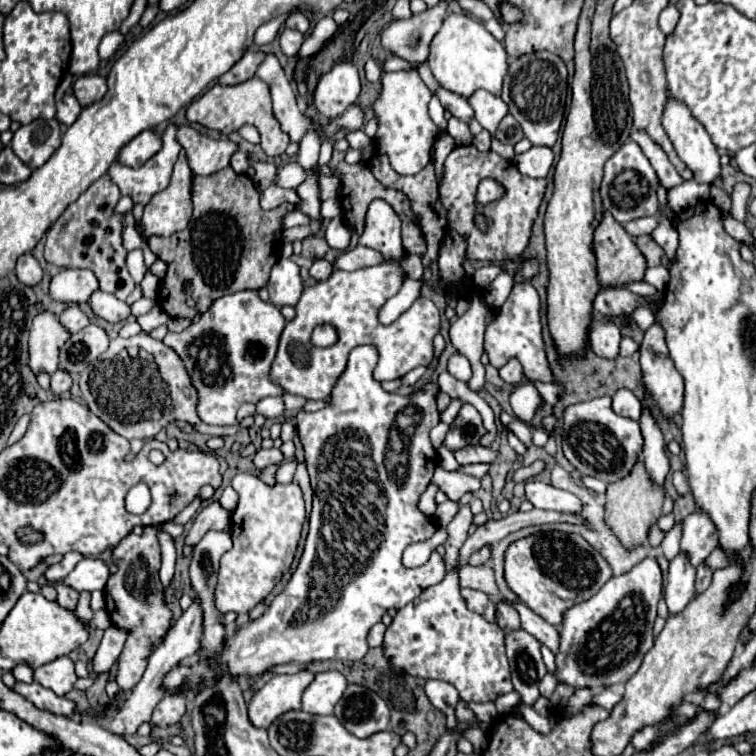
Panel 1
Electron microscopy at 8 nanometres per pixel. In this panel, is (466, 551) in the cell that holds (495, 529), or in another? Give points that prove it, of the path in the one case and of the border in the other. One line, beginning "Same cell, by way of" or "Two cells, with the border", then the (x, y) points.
Same cell, by way of (480, 539)

